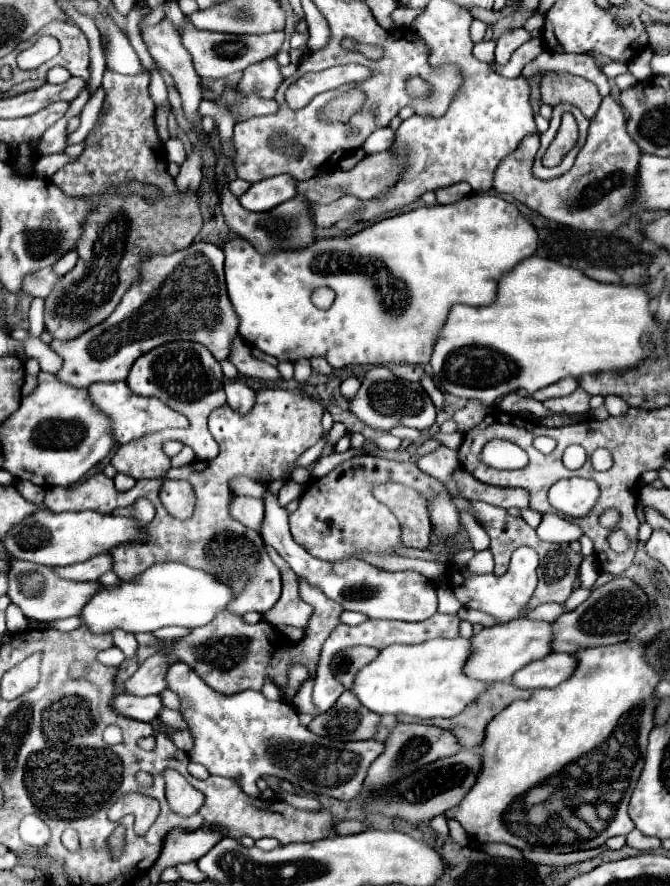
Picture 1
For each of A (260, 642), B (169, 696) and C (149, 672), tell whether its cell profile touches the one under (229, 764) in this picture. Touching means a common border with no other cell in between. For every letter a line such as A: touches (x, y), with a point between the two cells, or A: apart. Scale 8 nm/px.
A: touches (211, 686)
B: touches (178, 697)
C: touches (165, 675)

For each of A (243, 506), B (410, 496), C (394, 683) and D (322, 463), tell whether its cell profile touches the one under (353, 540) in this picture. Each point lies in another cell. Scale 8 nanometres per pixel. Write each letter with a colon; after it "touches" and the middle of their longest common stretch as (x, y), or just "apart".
A: apart
B: touches (388, 506)
C: apart
D: touches (333, 468)

